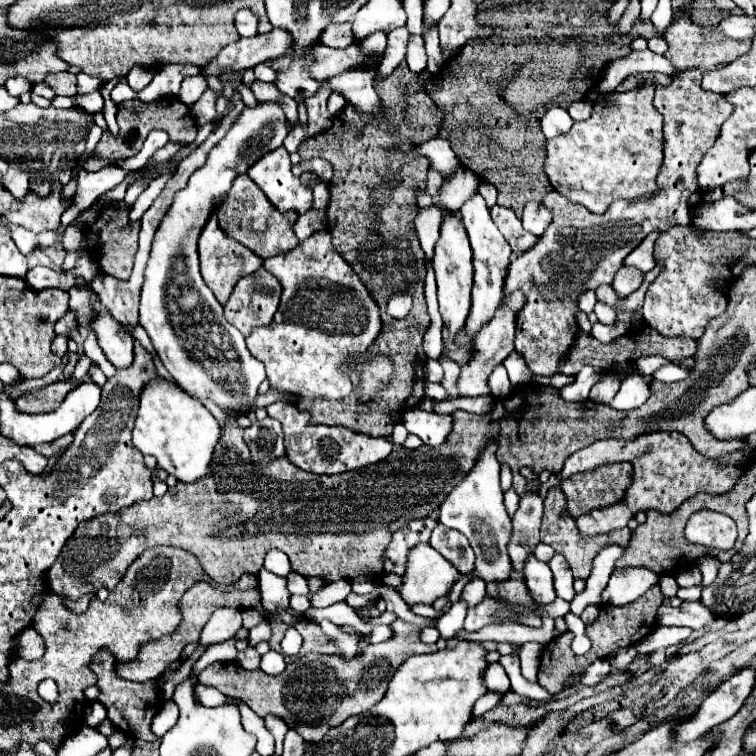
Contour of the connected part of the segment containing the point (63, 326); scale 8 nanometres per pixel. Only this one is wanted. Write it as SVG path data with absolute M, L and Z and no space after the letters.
M69 310L69 312L55 324L55 332L57 332L57 334L69 334L69 332L75 330L75 328L77 328L75 312L71 312L71 310Z

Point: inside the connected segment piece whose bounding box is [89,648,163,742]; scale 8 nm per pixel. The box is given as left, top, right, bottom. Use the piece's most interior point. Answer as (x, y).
(131, 705)

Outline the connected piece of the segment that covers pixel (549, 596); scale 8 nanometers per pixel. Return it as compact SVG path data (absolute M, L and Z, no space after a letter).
M529 554L523 566L523 580L529 588L529 594L533 596L533 602L537 606L551 604L555 600L555 588L553 588L553 576L545 562L537 560L535 554Z

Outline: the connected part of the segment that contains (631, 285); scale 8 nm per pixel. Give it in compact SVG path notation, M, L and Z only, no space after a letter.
M623 266L617 274L615 274L615 280L613 280L613 290L617 292L619 298L627 298L629 294L633 294L639 286L643 284L643 274L635 268L627 268Z

